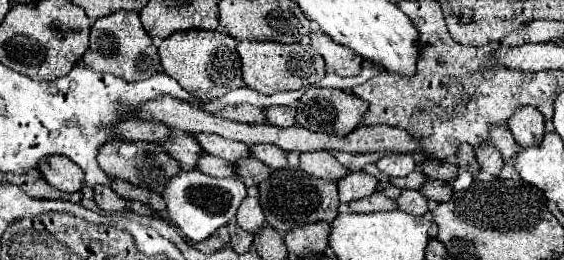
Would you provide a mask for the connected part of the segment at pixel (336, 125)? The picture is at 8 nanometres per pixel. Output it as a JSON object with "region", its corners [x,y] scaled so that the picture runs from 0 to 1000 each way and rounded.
{"region":[[[546,335],[543,358],[525,396],[525,481],[543,488],[564,512],[592,512],[592,519],[617,519],[631,496],[649,435],[652,396],[628,358],[613,358],[603,342],[574,342],[574,335]]]}

